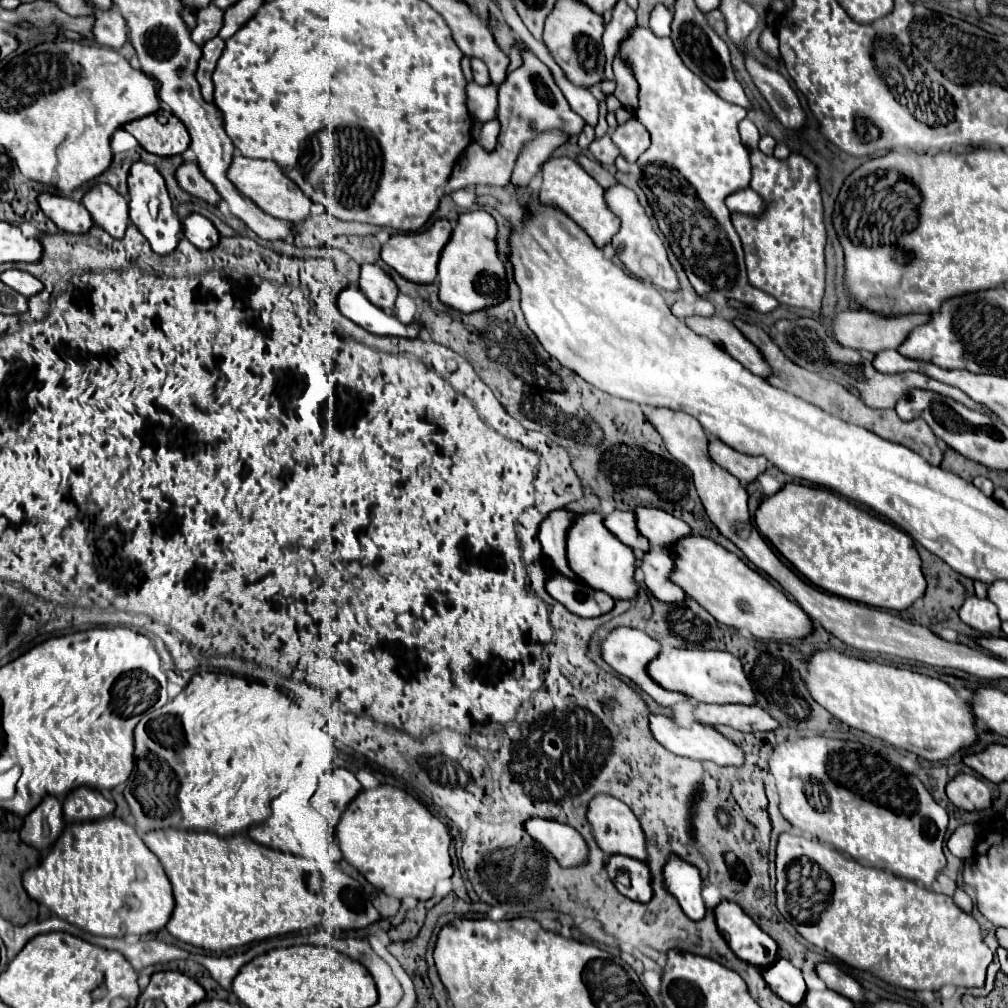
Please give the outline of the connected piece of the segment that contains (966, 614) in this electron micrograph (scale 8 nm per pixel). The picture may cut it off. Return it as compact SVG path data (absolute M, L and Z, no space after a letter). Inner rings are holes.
M970 596L962 608L958 610L958 616L964 624L968 624L970 628L982 632L982 634L998 634L1000 632L1000 618L998 618L998 608L986 600L986 598L978 598L978 596Z

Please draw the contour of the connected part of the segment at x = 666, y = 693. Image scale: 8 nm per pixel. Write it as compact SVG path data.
M614 628L602 642L600 642L600 652L602 652L602 660L614 668L618 674L622 674L624 678L632 680L638 688L642 688L648 696L652 696L660 706L672 706L676 702L684 702L684 694L676 694L670 690L664 690L660 686L656 686L648 674L644 674L644 666L650 662L650 658L656 658L656 654L660 652L660 644L654 642L654 638L650 638L648 634L644 634L642 630L636 628Z

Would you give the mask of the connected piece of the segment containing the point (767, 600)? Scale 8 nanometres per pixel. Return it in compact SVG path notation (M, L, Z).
M690 534L672 546L670 556L674 562L670 580L706 608L718 622L736 630L746 630L762 640L802 638L812 632L812 622L796 602L790 602L784 592L774 588L764 576L746 566L736 554L728 552L718 542Z

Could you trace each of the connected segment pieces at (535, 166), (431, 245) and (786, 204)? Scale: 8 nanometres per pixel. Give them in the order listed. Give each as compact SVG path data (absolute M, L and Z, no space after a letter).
M546 132L538 138L534 138L520 154L518 162L516 162L516 168L512 172L512 182L515 186L528 186L532 178L536 176L536 172L540 170L540 164L544 164L552 152L564 144L568 138L560 132Z
M436 220L426 232L416 232L416 234L394 234L388 244L382 246L382 260L394 268L400 276L404 276L410 282L416 284L432 284L438 274L438 260L440 254L450 240L452 234L452 224L448 220Z
M759 149L751 152L752 182L750 186L766 200L768 208L758 218L734 214L732 222L742 240L746 254L746 268L750 284L772 294L780 304L808 308L820 314L820 300L824 294L824 206L820 200L820 186L816 182L816 166L800 154L792 154L788 160L776 160L773 155L765 155Z

